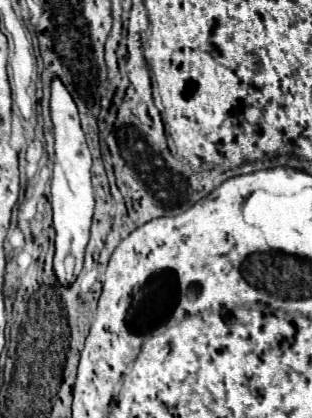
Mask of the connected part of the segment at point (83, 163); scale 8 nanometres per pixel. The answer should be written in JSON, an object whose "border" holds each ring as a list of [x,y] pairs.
{"border":[[[59,77],[51,81],[51,121],[55,133],[55,171],[51,181],[51,205],[55,227],[55,275],[59,283],[69,285],[77,279],[83,267],[83,253],[89,241],[89,227],[93,217],[93,187],[91,187],[91,151],[79,123],[77,105]]]}

